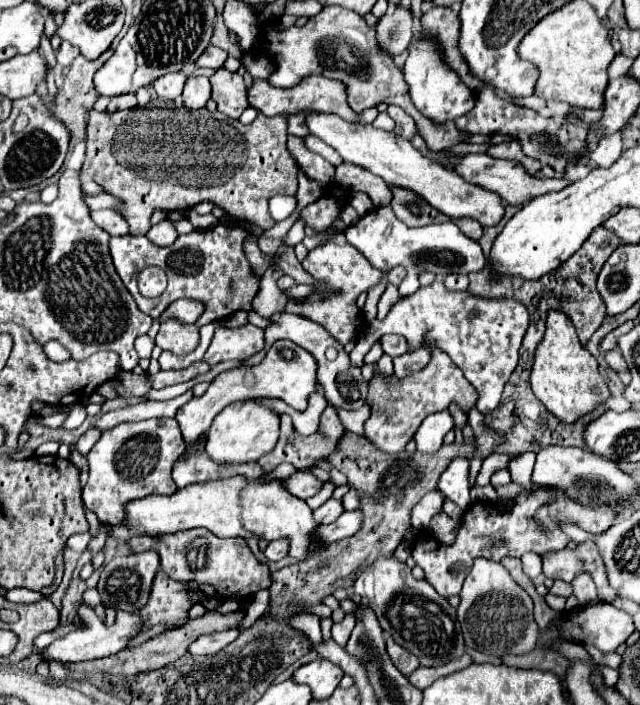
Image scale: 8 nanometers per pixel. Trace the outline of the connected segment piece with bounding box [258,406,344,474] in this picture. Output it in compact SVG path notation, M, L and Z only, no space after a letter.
M328 406L328 408L322 412L322 416L320 416L320 430L318 430L316 434L310 434L310 436L300 436L300 434L292 428L290 416L280 414L280 438L278 438L278 444L276 444L276 448L274 448L270 454L262 456L262 458L258 460L258 464L262 466L264 474L270 474L270 472L272 472L278 464L282 464L282 462L290 462L290 464L294 464L298 470L302 470L302 468L308 470L316 460L326 458L326 454L330 454L330 452L334 450L338 438L342 436L342 430L344 430L344 426L342 426L342 422L338 420L336 410L330 408L330 406Z

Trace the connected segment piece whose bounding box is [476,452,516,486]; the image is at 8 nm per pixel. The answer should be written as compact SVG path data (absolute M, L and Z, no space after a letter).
M504 452L490 454L490 456L482 462L482 468L480 468L478 476L476 476L476 484L478 484L478 486L486 486L486 484L490 484L492 474L494 474L496 470L508 468L512 460L516 460L516 456L508 456L508 454L504 454Z

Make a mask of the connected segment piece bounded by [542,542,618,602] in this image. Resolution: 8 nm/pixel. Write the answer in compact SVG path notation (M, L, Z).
M584 542L578 546L578 550L558 550L542 556L544 560L544 576L546 578L560 578L570 582L578 572L586 570L592 574L594 584L598 588L598 596L602 600L614 602L616 592L610 588L608 578L606 578L606 568L602 566L602 558L598 558L598 548L592 542Z

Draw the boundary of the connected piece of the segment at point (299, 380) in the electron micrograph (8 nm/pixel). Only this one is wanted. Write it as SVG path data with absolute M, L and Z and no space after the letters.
M278 340L270 346L270 350L266 352L266 358L258 366L252 366L250 372L240 372L240 368L232 368L222 372L218 378L214 378L204 396L192 398L176 412L176 420L180 424L184 442L188 446L198 438L198 434L206 432L214 416L232 402L262 396L262 398L280 398L292 408L304 410L308 394L312 394L314 390L316 390L316 360L306 350L298 348L294 342Z

